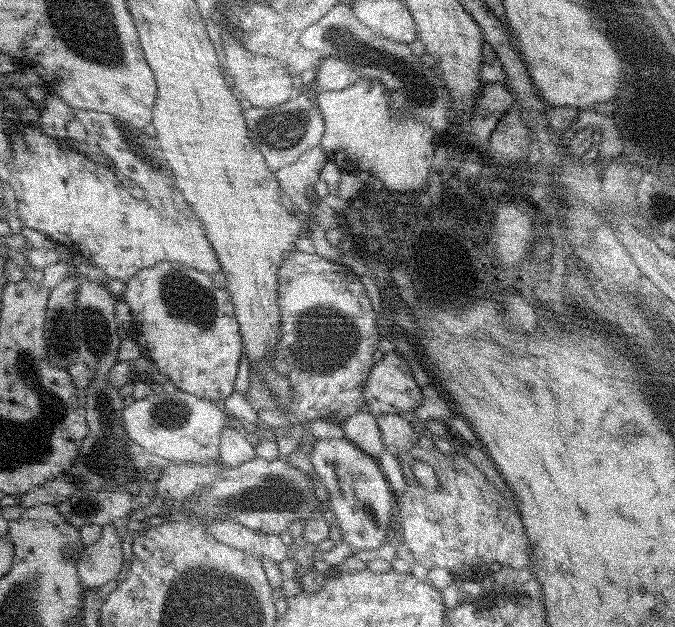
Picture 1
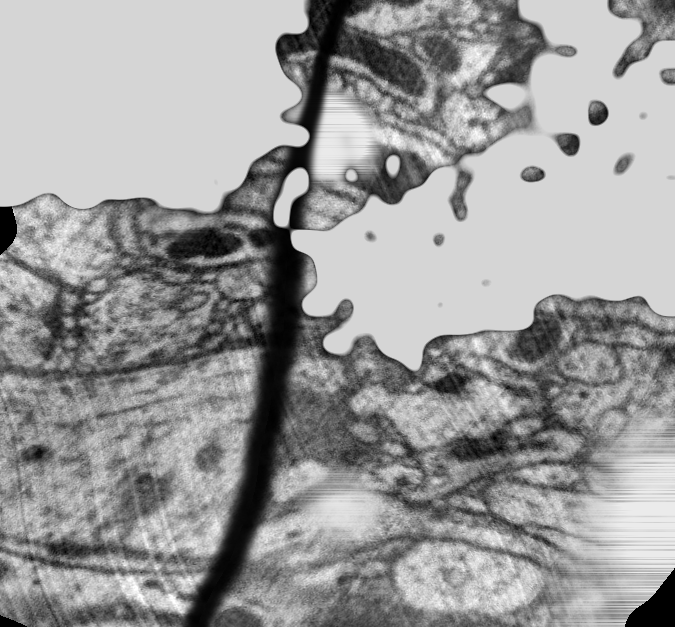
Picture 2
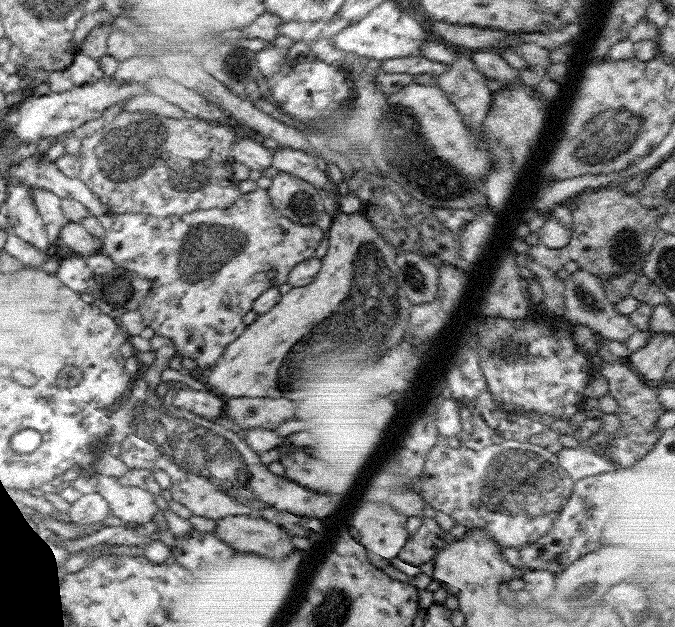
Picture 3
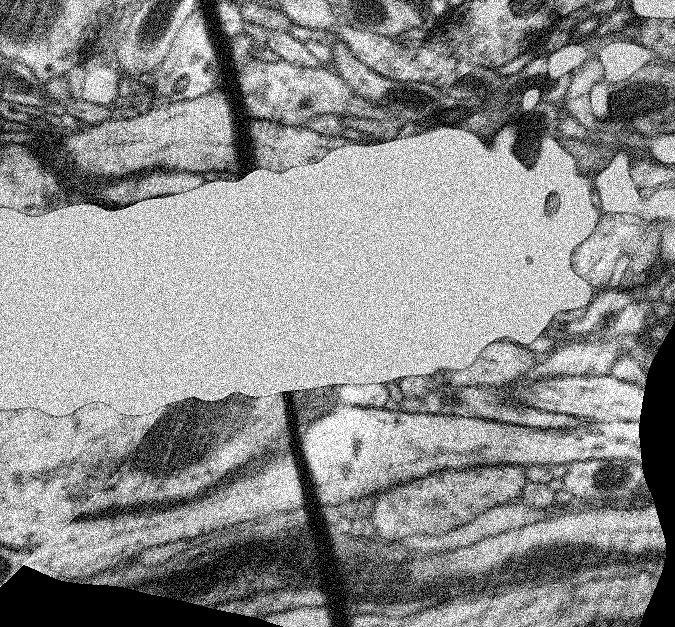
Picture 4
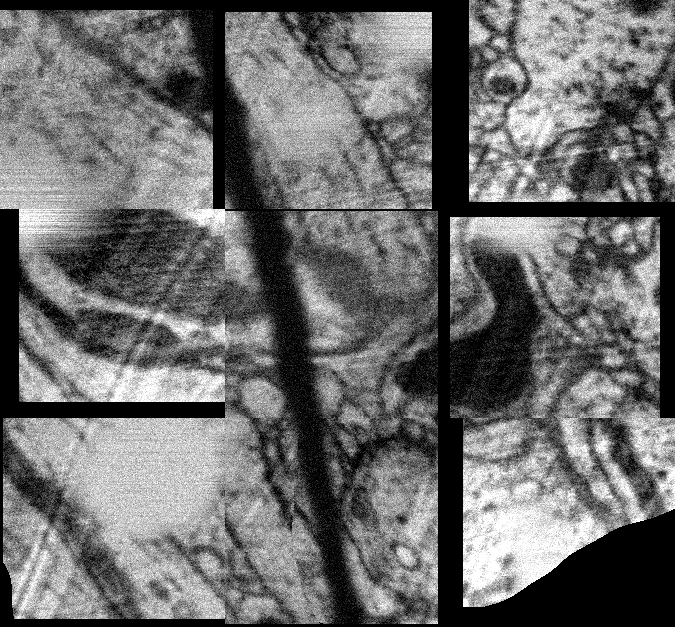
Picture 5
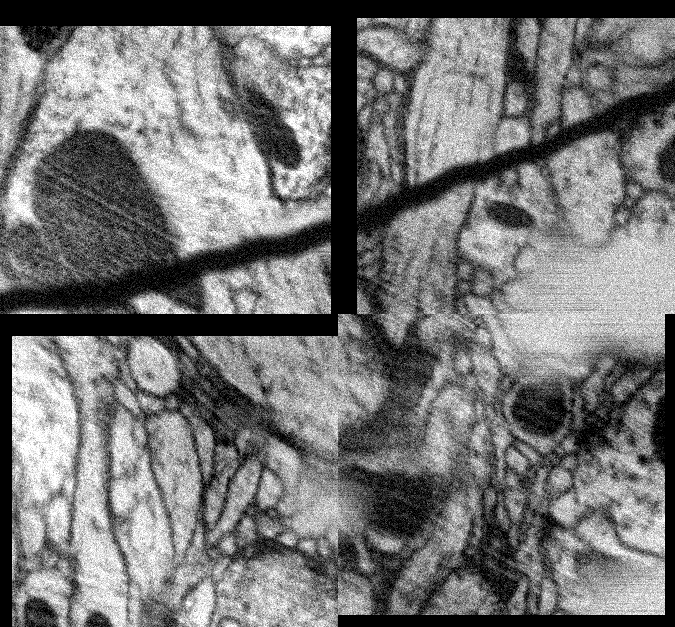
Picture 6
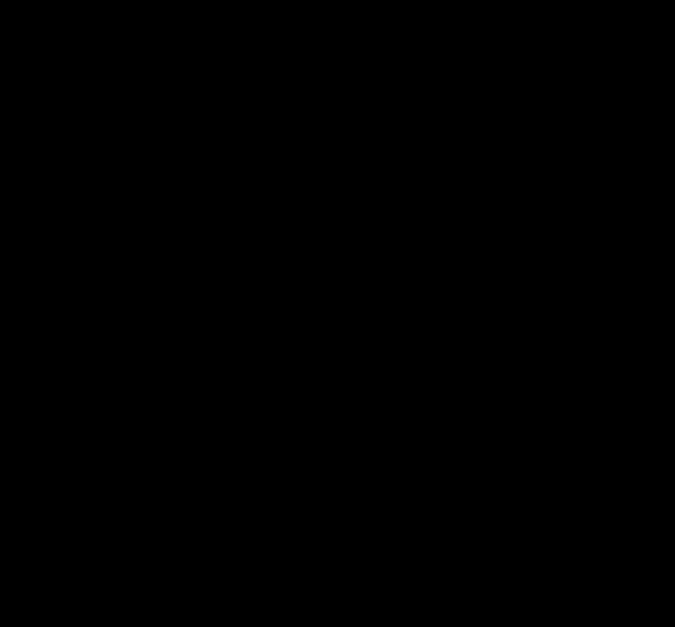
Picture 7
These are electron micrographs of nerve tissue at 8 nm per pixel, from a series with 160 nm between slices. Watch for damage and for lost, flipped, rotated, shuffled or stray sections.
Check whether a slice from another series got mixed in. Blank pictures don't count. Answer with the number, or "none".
3

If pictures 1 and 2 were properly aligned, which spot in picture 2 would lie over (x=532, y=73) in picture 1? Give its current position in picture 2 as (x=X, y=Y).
(x=455, y=535)

